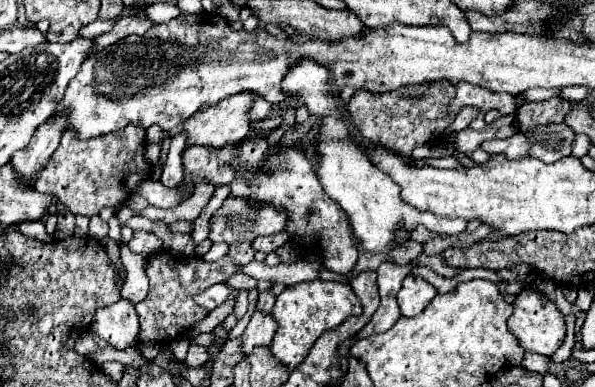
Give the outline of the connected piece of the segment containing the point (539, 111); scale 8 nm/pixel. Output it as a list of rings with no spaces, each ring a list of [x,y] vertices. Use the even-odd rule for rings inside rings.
[[[550,98],[544,102],[526,102],[518,108],[516,120],[520,124],[522,132],[532,130],[532,126],[538,124],[558,124],[564,122],[566,112],[570,112],[572,102],[562,98]]]

